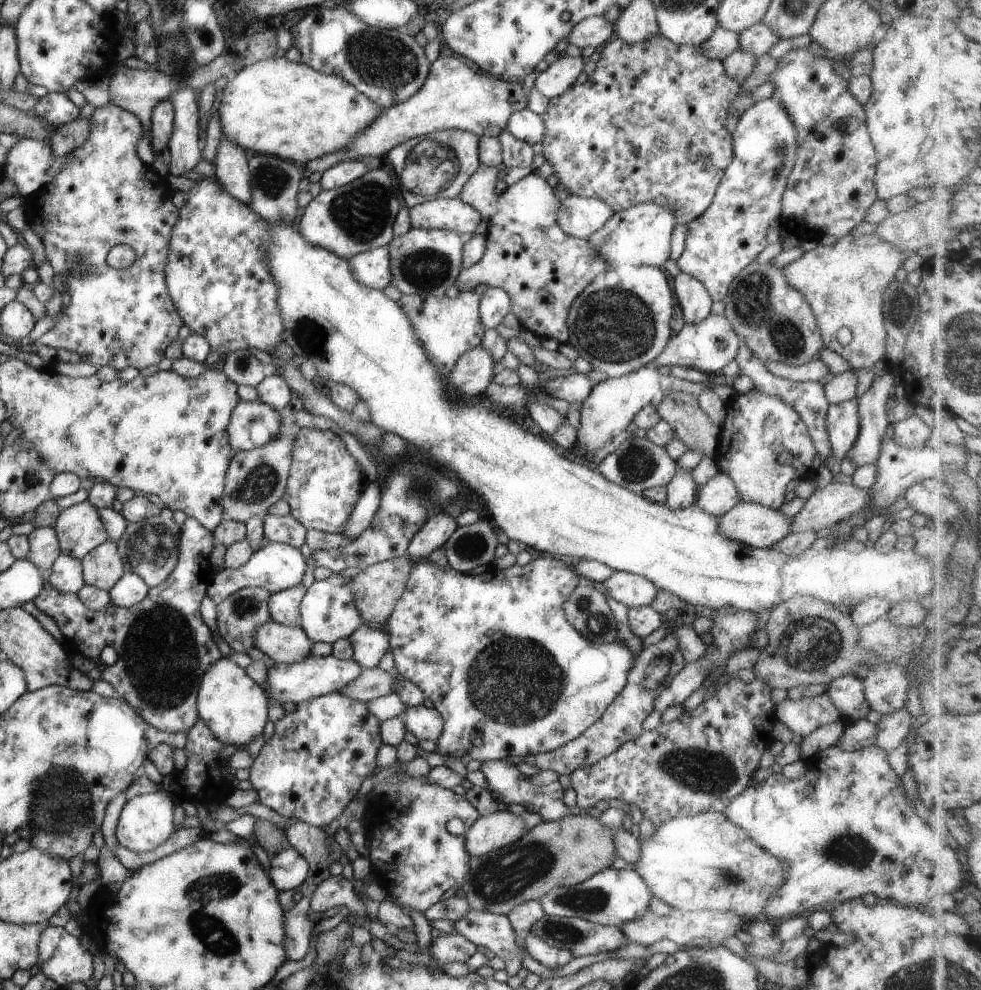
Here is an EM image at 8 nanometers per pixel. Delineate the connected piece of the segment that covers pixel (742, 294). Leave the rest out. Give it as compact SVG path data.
M754 259L732 280L723 301L724 316L730 321L734 332L764 364L784 362L790 366L800 366L819 359L821 350L825 348L806 297L788 285L782 269L774 268L770 262L759 264Z

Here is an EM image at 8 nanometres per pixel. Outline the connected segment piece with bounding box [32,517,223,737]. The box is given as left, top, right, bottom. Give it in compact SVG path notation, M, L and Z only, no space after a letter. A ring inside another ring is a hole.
M187 517L181 526L179 557L174 570L164 582L149 589L148 594L133 607L122 608L110 602L101 611L93 611L77 594L56 590L48 580L44 581L40 592L32 600L38 610L53 618L58 625L66 639L64 649L71 660L79 652L89 658L103 672L102 680L114 686L119 698L139 711L150 727L177 737L186 734L200 720L197 698L202 677L213 662L223 657L213 639L212 630L200 615L200 602L207 595L207 588L216 573L209 559L215 546L213 532L204 528L195 518ZM105 646L112 646L119 657L112 665L100 661L100 652Z

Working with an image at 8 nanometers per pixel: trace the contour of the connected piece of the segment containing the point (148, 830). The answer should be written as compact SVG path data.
M158 792L138 795L126 801L117 824L116 836L119 844L138 853L154 850L178 829L173 815L175 807L171 794L166 792L162 795Z

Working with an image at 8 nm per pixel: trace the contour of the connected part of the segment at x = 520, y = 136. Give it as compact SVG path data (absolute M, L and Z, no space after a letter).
M524 108L510 116L505 130L510 132L514 138L533 145L541 142L545 133L545 124L539 114Z

